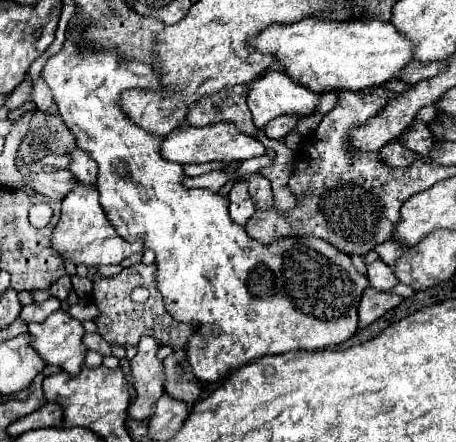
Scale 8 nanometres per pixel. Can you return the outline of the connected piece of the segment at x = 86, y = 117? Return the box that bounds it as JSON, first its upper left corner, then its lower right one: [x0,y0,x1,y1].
[41,34,369,382]

